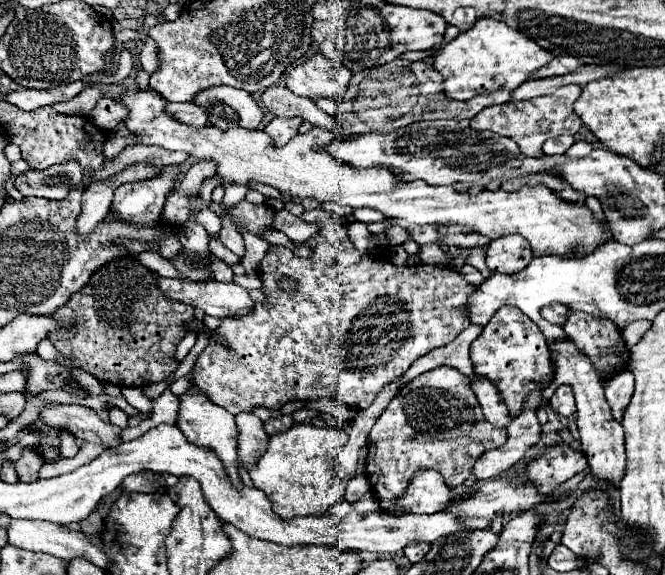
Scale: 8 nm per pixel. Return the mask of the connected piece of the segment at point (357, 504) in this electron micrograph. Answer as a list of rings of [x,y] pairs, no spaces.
[[[372,493],[362,495],[362,497],[360,497],[358,501],[354,501],[352,505],[354,505],[354,511],[356,511],[356,513],[368,513],[368,511],[380,509],[380,507],[378,507],[378,501],[374,499],[374,495],[372,495]]]

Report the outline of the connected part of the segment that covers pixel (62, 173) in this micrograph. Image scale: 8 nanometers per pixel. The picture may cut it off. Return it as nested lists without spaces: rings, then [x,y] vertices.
[[[74,161],[64,165],[54,165],[46,171],[26,171],[16,177],[16,187],[22,187],[22,195],[28,197],[46,197],[46,199],[64,199],[68,187],[82,181],[82,167]]]

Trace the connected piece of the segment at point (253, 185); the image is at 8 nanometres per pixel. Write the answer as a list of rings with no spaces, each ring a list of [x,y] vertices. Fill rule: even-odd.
[[[251,182],[251,183],[249,183],[248,188],[257,190],[262,195],[264,195],[265,198],[282,199],[282,201],[284,200],[284,197],[280,191],[275,189],[274,187],[271,187],[271,186],[268,186],[265,184],[257,183],[257,182]]]

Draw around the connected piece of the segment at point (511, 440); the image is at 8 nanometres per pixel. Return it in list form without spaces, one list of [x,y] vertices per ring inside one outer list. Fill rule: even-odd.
[[[548,385],[540,387],[538,391],[532,391],[526,397],[522,413],[508,427],[506,445],[502,445],[500,449],[488,451],[486,455],[482,455],[482,459],[478,459],[478,463],[474,465],[474,475],[478,475],[478,479],[498,477],[506,469],[514,467],[524,457],[526,449],[530,449],[538,443],[540,433],[542,433],[542,425],[536,417],[536,411],[542,405],[542,391],[546,387]]]

